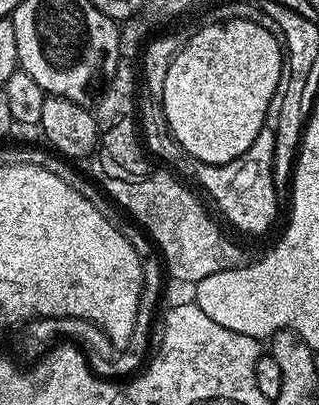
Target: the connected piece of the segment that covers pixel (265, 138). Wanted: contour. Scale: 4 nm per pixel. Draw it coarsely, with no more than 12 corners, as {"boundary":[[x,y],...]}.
{"boundary":[[274,128],[224,165],[186,155],[229,224],[263,233],[280,201],[273,183]]}

